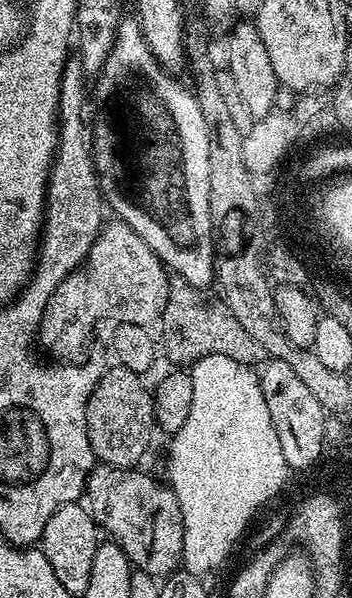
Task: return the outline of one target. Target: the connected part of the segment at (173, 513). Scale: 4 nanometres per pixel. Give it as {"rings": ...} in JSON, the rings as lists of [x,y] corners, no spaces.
{"rings":[[[96,464],[87,476],[85,505],[96,526],[127,552],[127,558],[138,572],[166,579],[183,563],[185,531],[181,507],[170,484],[163,482],[162,485],[141,470]]]}

